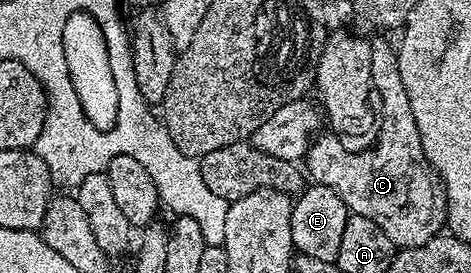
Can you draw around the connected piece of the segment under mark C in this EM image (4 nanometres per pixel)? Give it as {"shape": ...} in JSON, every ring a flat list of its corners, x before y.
{"shape":[[379,37,371,43,371,52,373,81,381,97,379,136,375,138,375,146,370,147,368,151,350,151,345,149,345,145,341,145,338,135,320,133,311,140,311,147,307,150,305,171,310,178,312,175,315,183,331,187,333,193,337,193,337,197,345,201,350,214,369,217,369,221,373,221,383,230,385,237,389,237,395,248,420,247,447,227,447,194,431,162,425,157,421,133,417,129,417,117,413,117,413,105,409,105,409,93,405,93,405,84,401,81,396,48,392,44,390,47,383,37]]}

